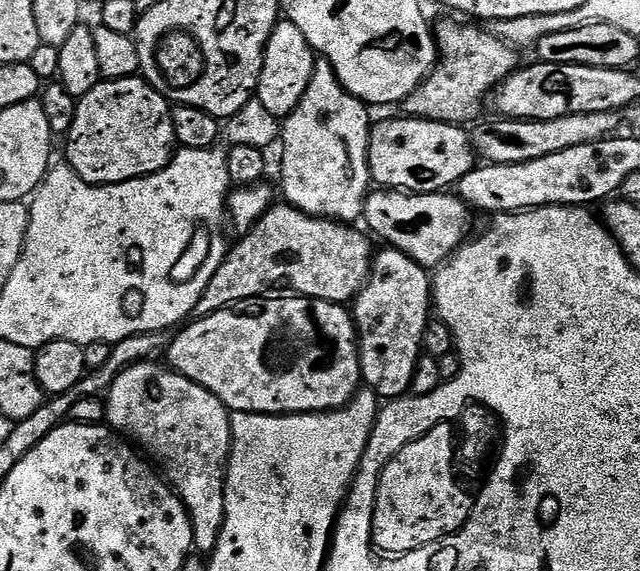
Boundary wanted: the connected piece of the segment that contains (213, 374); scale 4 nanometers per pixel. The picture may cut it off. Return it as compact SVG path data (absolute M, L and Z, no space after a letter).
M299 296L250 298L199 317L183 325L178 332L169 339L164 354L169 369L215 394L231 412L325 414L328 410L346 406L363 385L358 329L354 326L351 311L336 302Z

